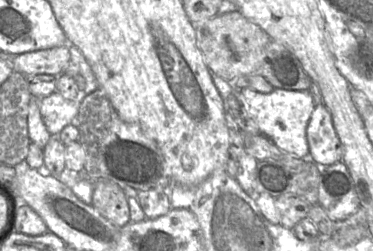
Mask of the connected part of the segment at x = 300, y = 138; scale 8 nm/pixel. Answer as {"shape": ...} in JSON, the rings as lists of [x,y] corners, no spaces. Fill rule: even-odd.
{"shape":[[[243,88],[237,90],[235,95],[256,122],[260,134],[269,138],[284,152],[298,158],[309,158],[306,130],[316,103],[308,91],[274,88],[272,92],[266,94]]]}

